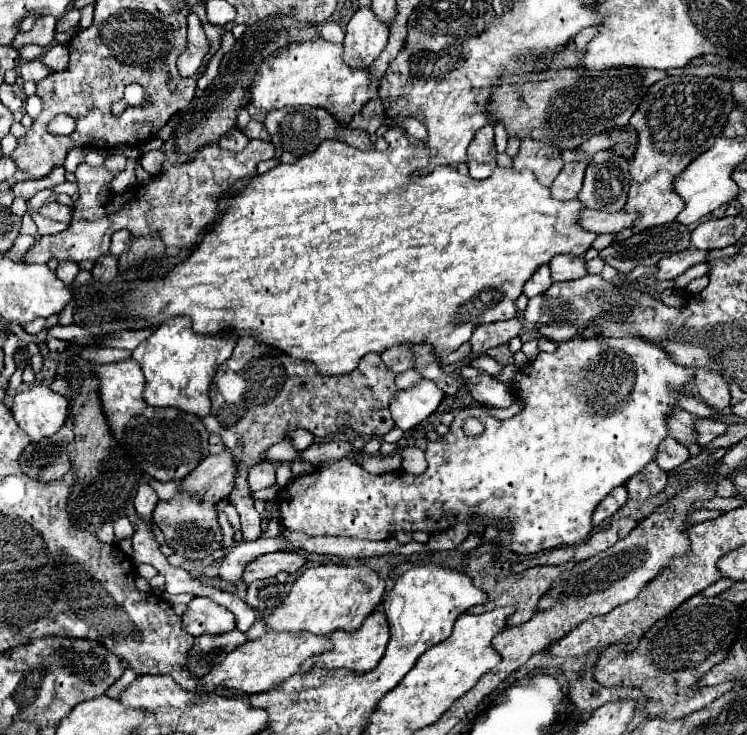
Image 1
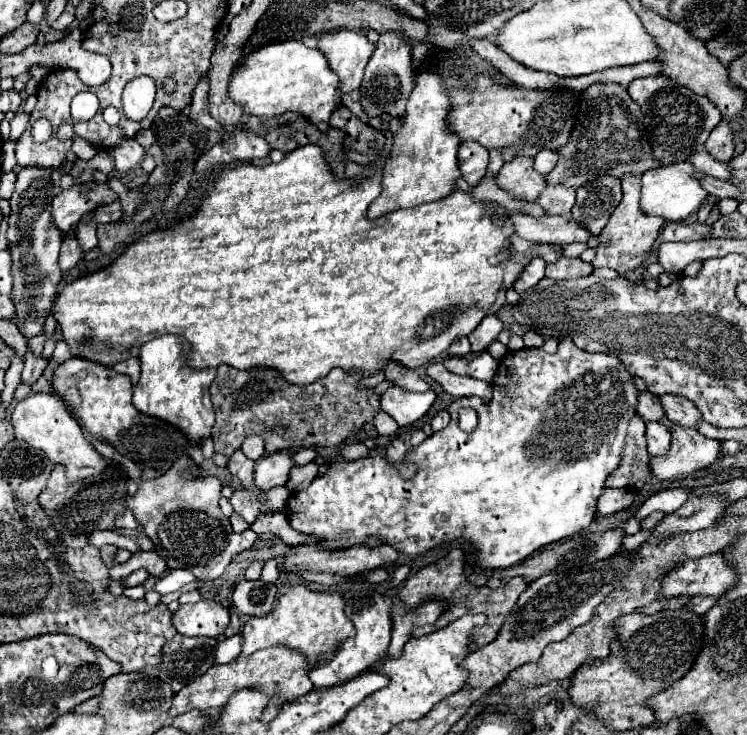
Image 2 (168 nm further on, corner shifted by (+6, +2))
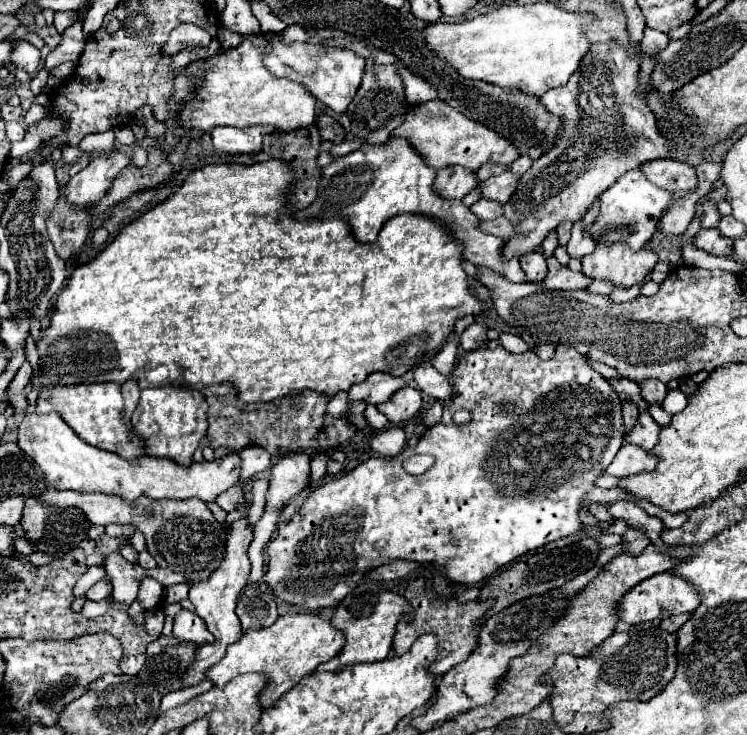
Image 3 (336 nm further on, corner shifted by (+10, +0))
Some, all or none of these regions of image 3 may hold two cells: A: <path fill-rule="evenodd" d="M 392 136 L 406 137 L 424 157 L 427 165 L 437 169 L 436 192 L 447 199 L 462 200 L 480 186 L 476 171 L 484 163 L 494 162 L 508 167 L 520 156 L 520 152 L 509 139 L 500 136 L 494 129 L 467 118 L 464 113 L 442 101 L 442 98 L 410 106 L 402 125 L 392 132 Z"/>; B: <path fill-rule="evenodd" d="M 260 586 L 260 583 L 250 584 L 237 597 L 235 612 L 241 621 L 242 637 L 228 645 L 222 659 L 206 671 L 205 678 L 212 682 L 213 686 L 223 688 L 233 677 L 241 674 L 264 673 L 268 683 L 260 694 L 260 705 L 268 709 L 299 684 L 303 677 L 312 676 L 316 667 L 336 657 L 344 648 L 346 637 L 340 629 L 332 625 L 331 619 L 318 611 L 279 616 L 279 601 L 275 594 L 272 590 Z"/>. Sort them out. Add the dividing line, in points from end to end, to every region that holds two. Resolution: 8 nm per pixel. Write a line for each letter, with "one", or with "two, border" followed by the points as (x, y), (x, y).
A: two, border (437, 169), (446, 165), (459, 164), (475, 172)
B: two, border (278, 615), (267, 626), (247, 628), (243, 631)

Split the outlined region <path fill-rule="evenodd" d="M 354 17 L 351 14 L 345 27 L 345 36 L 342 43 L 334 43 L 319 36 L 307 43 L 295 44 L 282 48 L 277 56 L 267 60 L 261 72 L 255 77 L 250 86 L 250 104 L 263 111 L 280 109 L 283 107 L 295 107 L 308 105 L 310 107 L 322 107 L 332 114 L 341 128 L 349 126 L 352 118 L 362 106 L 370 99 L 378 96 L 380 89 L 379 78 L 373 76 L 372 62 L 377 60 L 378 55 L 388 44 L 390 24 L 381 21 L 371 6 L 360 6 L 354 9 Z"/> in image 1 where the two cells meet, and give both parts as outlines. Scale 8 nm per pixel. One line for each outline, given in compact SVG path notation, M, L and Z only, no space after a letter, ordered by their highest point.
M360 6L354 9L354 17L351 14L348 24L345 27L345 36L343 42L343 61L352 67L369 67L372 62L377 60L378 55L388 44L390 24L389 22L381 21L377 13L374 13L371 6Z
M319 36L307 43L282 48L277 56L267 60L250 86L250 104L267 112L302 105L322 107L344 128L366 102L378 96L379 89L379 78L373 76L371 66L362 68L346 64L342 44Z

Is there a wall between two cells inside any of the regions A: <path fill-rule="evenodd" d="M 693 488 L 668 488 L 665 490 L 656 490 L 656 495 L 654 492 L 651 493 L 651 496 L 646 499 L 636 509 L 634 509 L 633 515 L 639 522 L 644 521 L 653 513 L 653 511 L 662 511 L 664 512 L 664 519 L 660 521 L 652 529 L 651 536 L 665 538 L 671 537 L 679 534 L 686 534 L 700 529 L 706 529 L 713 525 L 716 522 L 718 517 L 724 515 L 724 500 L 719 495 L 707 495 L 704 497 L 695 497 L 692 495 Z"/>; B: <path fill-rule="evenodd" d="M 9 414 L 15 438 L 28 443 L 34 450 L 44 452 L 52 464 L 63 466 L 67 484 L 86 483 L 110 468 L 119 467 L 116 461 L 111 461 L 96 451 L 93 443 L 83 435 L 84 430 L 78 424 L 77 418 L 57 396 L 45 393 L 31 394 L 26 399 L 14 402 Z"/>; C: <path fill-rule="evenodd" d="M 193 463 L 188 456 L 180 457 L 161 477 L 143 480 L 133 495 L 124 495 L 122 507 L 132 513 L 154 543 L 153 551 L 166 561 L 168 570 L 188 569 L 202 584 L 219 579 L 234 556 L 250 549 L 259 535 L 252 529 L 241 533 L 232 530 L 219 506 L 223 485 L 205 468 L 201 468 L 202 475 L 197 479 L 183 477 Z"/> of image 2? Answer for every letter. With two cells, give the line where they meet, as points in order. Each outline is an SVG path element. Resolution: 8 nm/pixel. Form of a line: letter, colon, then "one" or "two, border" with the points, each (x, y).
A: two, border (691, 494), (677, 508), (671, 512), (664, 513)
B: one
C: one

